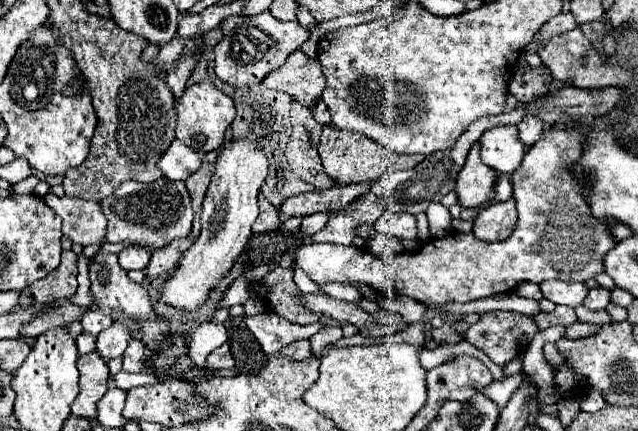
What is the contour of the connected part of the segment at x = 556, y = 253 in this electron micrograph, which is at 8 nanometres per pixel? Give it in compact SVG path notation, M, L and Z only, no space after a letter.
M551 129L543 133L543 139L537 141L523 157L521 165L515 169L513 181L513 195L517 201L519 221L515 231L505 241L485 243L477 239L471 231L469 233L451 233L443 239L431 239L423 245L419 253L399 253L391 259L377 259L369 255L367 249L359 249L355 245L331 245L331 243L305 243L297 249L295 263L315 281L339 281L339 283L365 283L377 291L387 295L407 295L425 307L443 307L447 303L467 303L481 297L491 297L497 293L509 293L521 281L541 283L547 279L563 279L563 281L581 281L603 273L603 255L615 245L615 239L609 235L607 225L591 215L591 209L581 193L573 177L575 163L581 155L581 133L579 131L565 131L565 129Z

